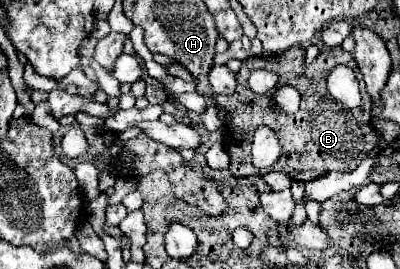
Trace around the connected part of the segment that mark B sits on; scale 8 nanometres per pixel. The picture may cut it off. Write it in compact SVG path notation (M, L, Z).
M293 47L293 49L287 49L283 55L269 57L267 61L261 59L259 63L261 67L275 71L279 75L277 87L291 85L301 95L301 107L295 115L287 115L285 111L279 111L279 109L275 109L273 113L269 109L271 103L267 103L265 107L269 117L269 123L265 125L269 125L277 133L277 139L281 143L281 157L267 171L281 171L281 173L285 171L285 175L289 175L293 181L311 181L329 171L353 171L377 145L377 135L369 125L373 103L371 103L371 97L365 93L367 89L365 87L361 89L363 101L357 109L347 109L345 105L335 101L327 89L327 75L335 65L345 63L353 67L355 73L359 73L351 53L345 53L339 47L327 49L327 51L321 51L315 61L307 63L305 49Z

